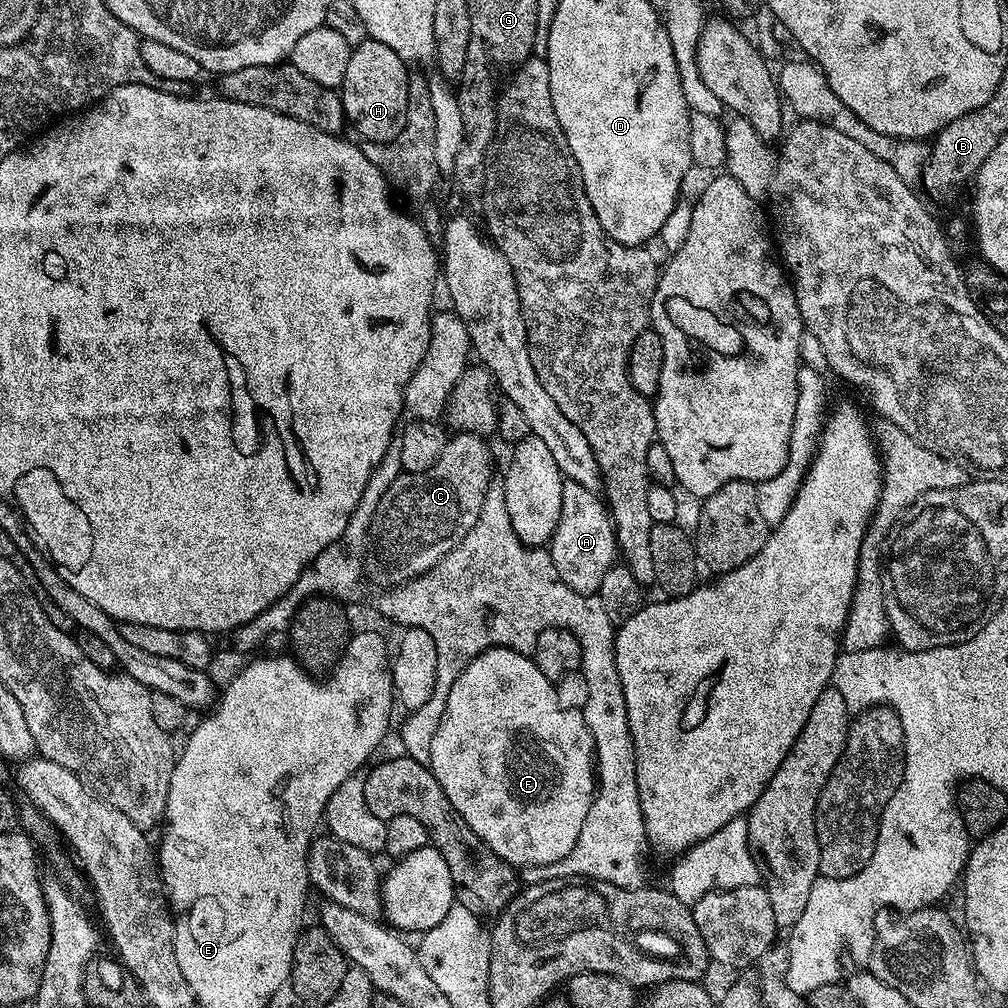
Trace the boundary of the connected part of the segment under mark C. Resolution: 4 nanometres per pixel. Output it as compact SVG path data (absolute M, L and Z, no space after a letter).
M457 432L448 441L448 445L444 447L444 453L438 458L438 462L434 466L430 466L430 470L425 472L404 472L396 477L396 480L386 490L386 494L382 494L382 498L376 502L376 513L372 519L370 529L370 537L372 536L372 568L385 580L385 585L395 586L404 584L408 580L412 580L415 576L426 574L426 570L430 570L439 562L446 554L450 554L450 550L454 550L454 546L458 546L458 542L462 542L462 538L466 538L466 534L474 526L474 522L478 522L480 511L484 505L484 496L488 493L488 488L494 482L492 476L492 452L488 449L489 441L482 436L475 436L469 432Z

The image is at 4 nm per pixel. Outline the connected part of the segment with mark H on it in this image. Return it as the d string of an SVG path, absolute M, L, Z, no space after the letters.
M374 39L363 40L355 45L350 54L350 62L346 62L346 78L339 86L340 101L344 107L344 114L349 125L356 127L358 135L365 141L387 145L398 134L402 134L402 126L406 126L406 102L408 101L409 65L390 46L382 46L382 42Z

